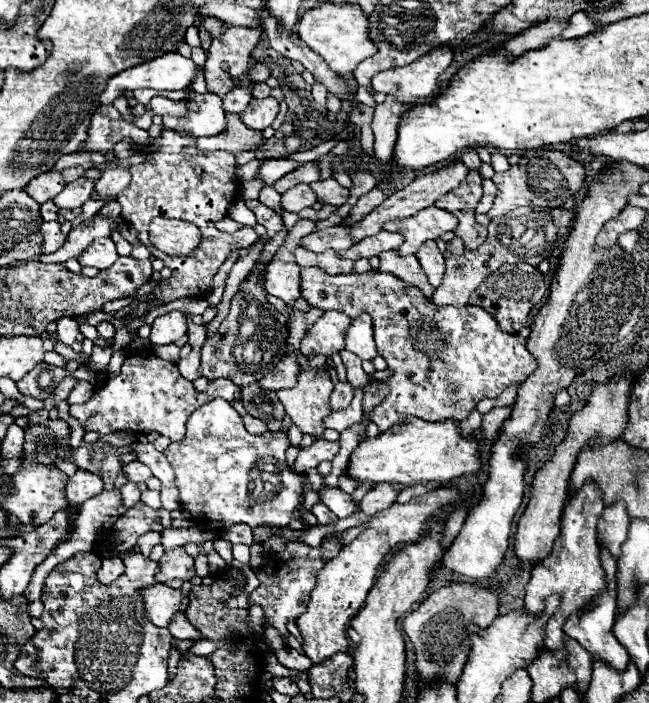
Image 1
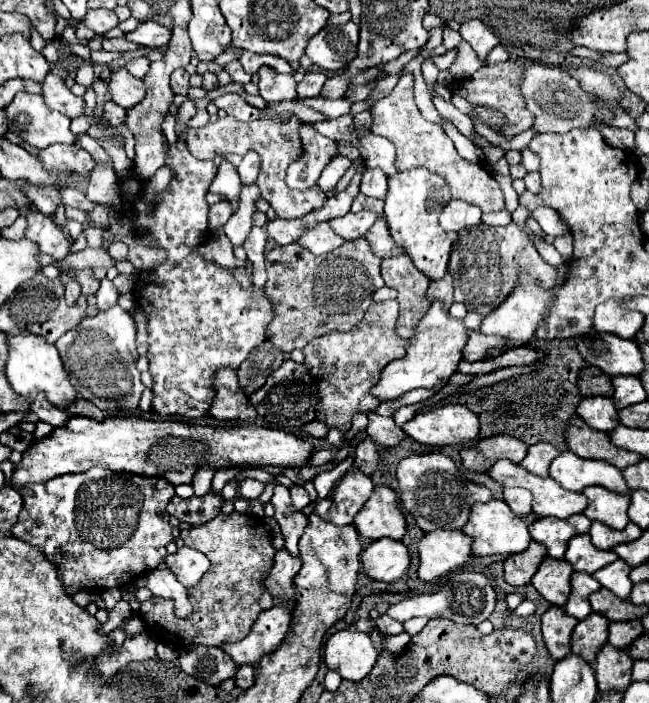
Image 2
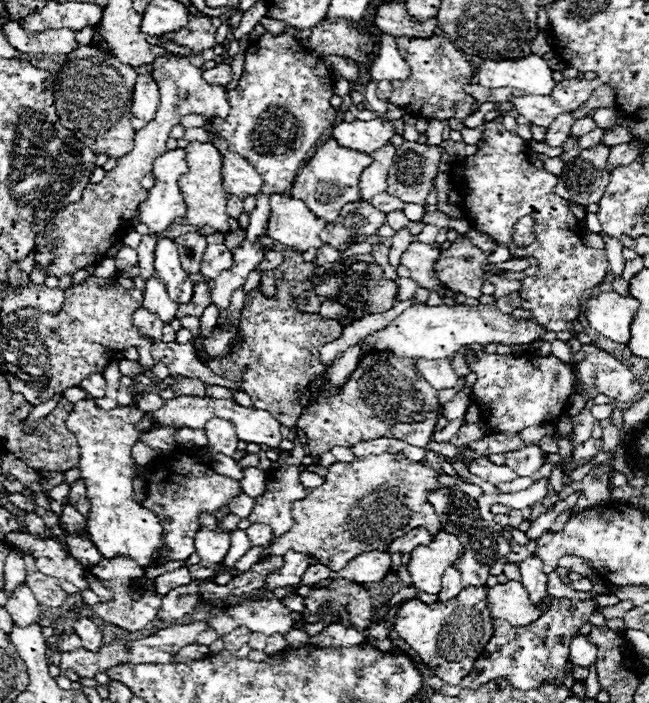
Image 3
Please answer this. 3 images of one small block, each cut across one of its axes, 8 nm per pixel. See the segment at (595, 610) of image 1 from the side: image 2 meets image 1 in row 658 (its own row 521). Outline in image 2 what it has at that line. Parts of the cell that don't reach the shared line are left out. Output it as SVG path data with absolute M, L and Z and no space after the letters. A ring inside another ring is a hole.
M584 488L582 494L588 498L588 508L584 514L590 520L608 524L614 530L622 530L630 522L626 514L630 506L630 492L618 494L608 488Z

